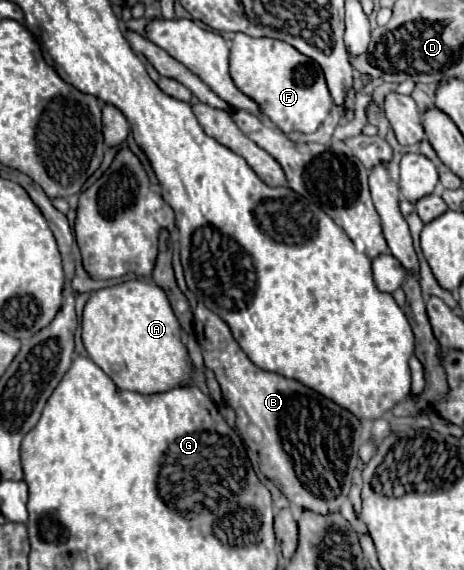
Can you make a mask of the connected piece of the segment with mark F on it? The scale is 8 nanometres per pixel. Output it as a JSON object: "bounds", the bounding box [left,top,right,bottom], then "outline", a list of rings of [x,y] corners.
{"bounds":[231,33,333,133],"outline":[[[235,33],[231,41],[231,77],[283,133],[313,133],[333,107],[321,67],[279,39],[255,39],[245,33]]]}

